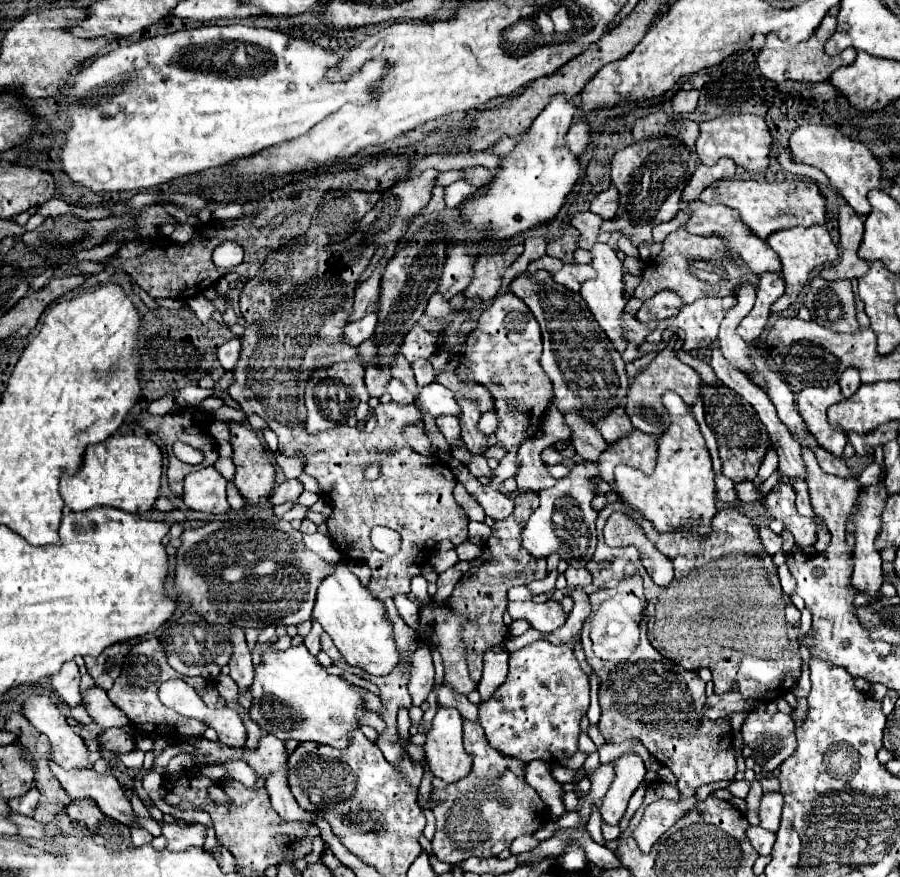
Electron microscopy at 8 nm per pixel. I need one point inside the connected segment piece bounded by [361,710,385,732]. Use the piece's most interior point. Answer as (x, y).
(371, 718)

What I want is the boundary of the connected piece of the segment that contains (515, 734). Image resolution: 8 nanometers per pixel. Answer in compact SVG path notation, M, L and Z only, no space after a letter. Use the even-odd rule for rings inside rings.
M547 640L533 642L521 650L509 654L509 674L505 682L495 690L489 700L479 702L479 724L485 730L489 744L499 750L503 756L519 758L525 762L545 760L557 762L569 758L577 750L579 720L587 714L589 708L589 680L581 672L579 662L569 646L555 646Z

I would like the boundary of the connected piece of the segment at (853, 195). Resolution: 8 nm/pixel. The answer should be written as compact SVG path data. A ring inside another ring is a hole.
M799 126L789 140L789 148L793 154L795 162L803 162L809 166L815 166L819 170L823 170L831 184L835 184L839 188L839 192L845 196L847 204L857 212L867 216L871 212L871 204L867 200L867 194L871 188L879 188L881 190L881 166L879 162L871 156L869 148L865 148L865 144L855 142L845 138L837 128L833 126Z

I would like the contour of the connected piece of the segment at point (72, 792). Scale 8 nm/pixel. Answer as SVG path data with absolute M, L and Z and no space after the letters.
M51 762L51 770L61 786L71 798L91 798L97 802L101 812L129 828L141 828L135 820L131 802L125 796L121 784L111 772L97 774L93 770L63 770L59 764Z

